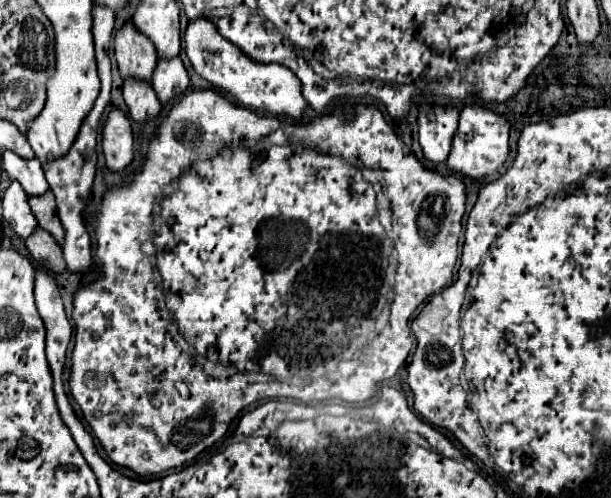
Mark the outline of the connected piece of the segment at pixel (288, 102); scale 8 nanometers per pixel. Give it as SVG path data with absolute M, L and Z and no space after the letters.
M208 19L192 21L186 29L184 41L186 41L186 55L194 71L206 81L210 81L222 93L230 93L240 105L254 109L258 113L274 115L274 117L286 115L292 121L302 119L306 101L300 93L300 81L290 69L278 63L262 65L262 63L248 59L236 45L226 41Z

